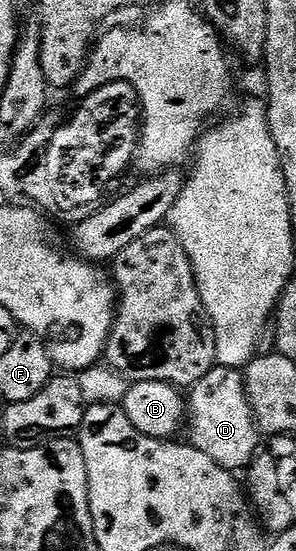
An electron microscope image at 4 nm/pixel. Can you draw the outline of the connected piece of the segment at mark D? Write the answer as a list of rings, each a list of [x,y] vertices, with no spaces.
[[[216,365],[189,391],[189,427],[191,423],[192,431],[190,446],[213,457],[217,465],[232,473],[249,468],[261,447],[261,432],[255,424],[255,414],[243,377],[242,370]]]

